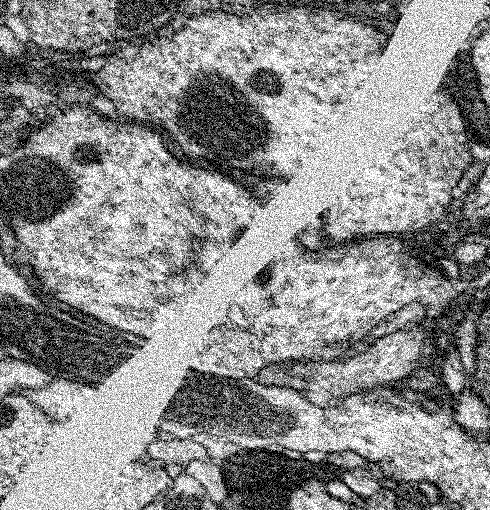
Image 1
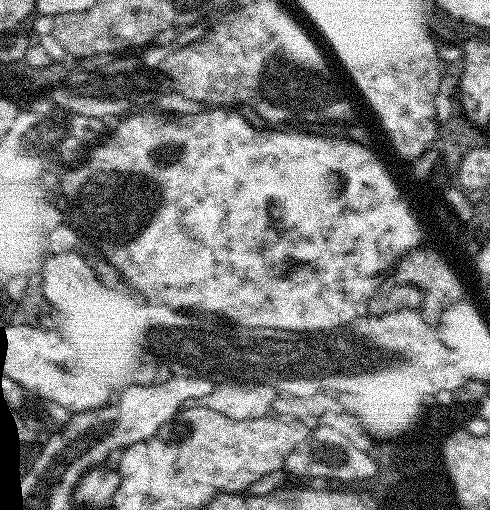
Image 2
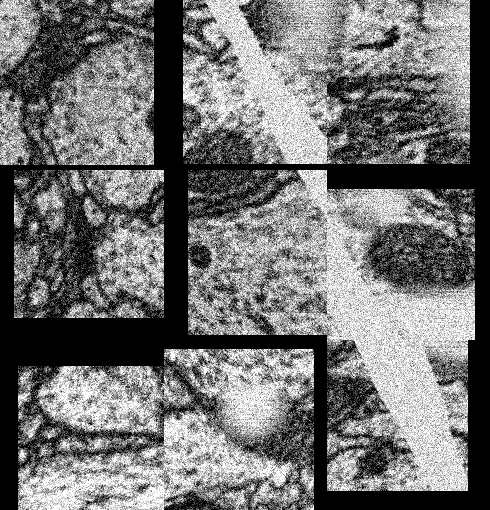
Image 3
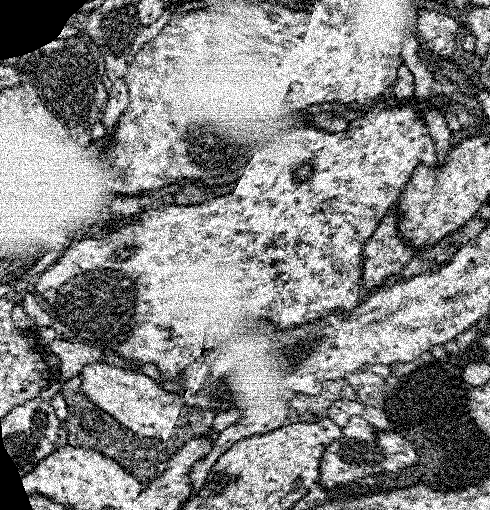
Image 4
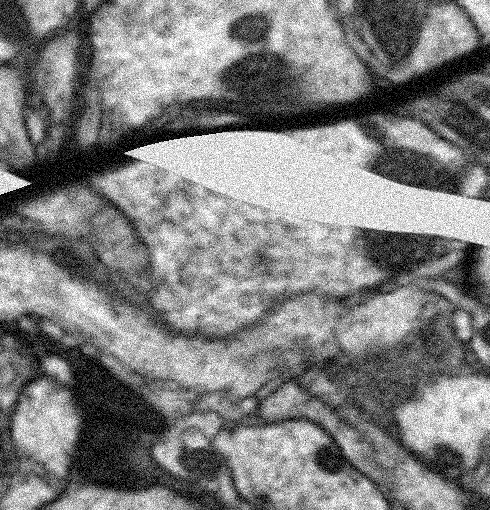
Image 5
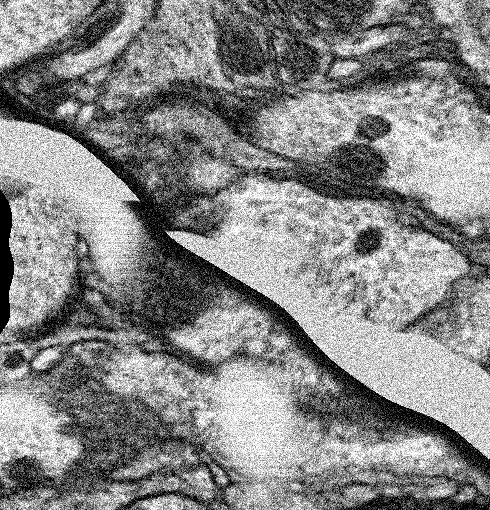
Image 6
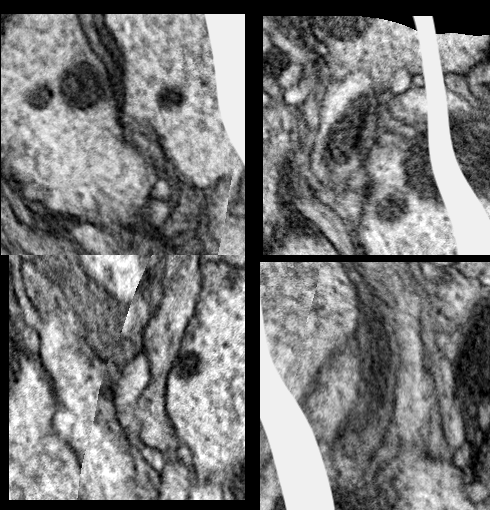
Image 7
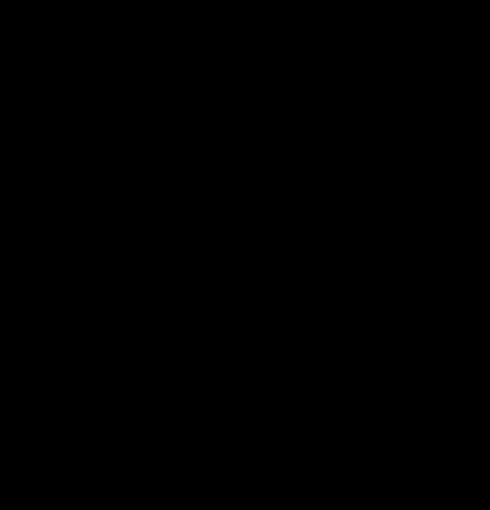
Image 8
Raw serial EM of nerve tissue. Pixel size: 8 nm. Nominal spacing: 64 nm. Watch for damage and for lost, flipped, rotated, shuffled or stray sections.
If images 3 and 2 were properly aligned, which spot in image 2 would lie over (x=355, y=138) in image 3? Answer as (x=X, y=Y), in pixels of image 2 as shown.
(x=164, y=101)

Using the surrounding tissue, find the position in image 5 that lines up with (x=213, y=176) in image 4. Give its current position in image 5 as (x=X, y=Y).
(x=292, y=107)

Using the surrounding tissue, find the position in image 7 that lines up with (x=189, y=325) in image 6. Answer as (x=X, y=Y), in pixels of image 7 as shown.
(x=18, y=376)

